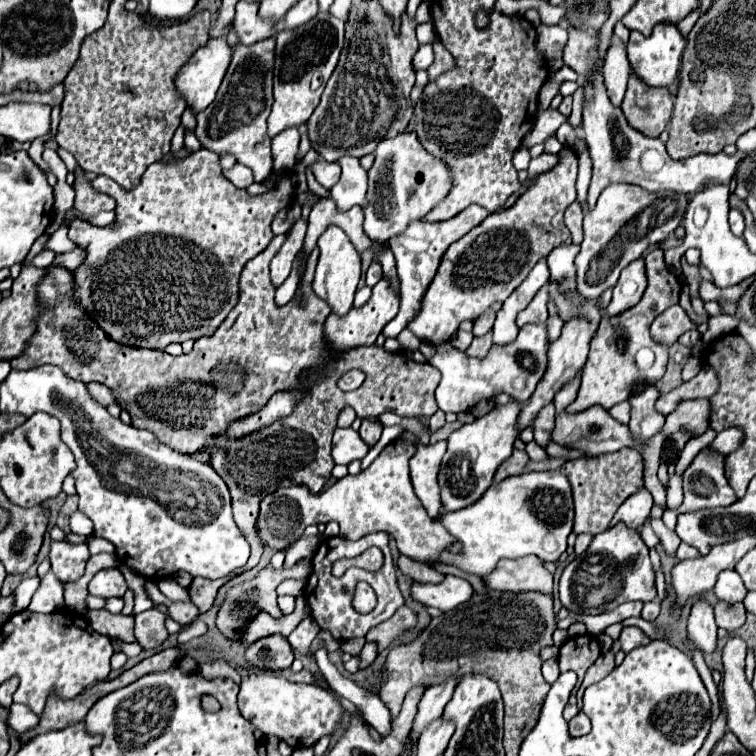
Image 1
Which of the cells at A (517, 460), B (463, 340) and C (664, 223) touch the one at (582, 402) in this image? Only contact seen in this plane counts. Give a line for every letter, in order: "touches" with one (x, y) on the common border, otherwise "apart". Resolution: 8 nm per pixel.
A: apart
B: apart
C: touches (647, 250)

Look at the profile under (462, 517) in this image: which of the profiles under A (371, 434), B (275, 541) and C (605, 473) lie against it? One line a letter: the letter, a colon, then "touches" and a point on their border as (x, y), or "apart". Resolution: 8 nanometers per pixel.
A: apart
B: touches (446, 530)
C: touches (571, 496)

